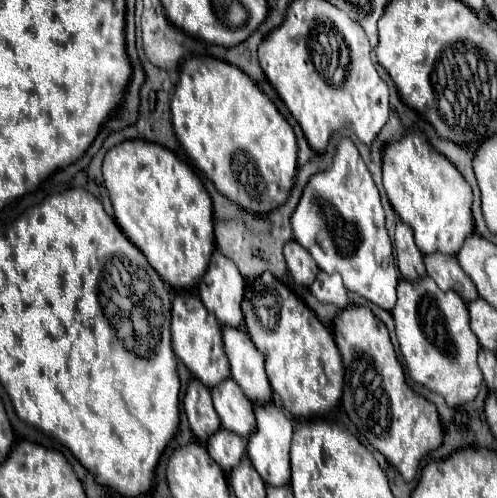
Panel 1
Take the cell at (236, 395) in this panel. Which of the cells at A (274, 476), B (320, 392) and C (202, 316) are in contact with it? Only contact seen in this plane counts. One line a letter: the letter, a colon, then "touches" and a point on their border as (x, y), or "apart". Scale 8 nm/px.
A: touches (255, 420)
B: apart
C: touches (220, 381)

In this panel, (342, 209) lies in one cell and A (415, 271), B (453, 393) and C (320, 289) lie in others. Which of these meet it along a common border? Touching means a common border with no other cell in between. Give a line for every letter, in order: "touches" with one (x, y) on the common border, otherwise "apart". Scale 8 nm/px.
A: touches (396, 266)
B: touches (396, 293)
C: touches (335, 273)

